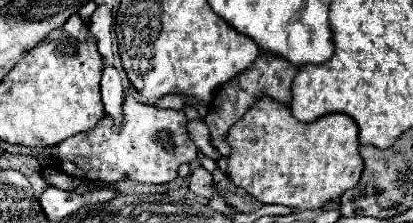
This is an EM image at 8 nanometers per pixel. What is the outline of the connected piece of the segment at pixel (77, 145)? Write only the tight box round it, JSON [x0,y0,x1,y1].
[49,97,197,185]

